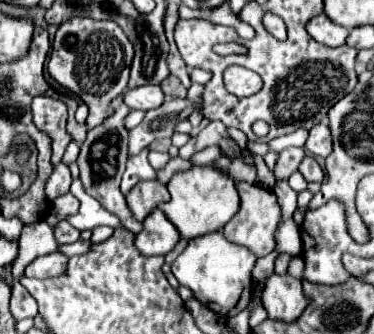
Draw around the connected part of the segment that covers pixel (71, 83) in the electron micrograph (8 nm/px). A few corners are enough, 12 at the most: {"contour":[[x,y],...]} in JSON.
{"contour":[[71,18],[55,34],[47,72],[109,116],[127,88],[133,46],[119,26]]}

